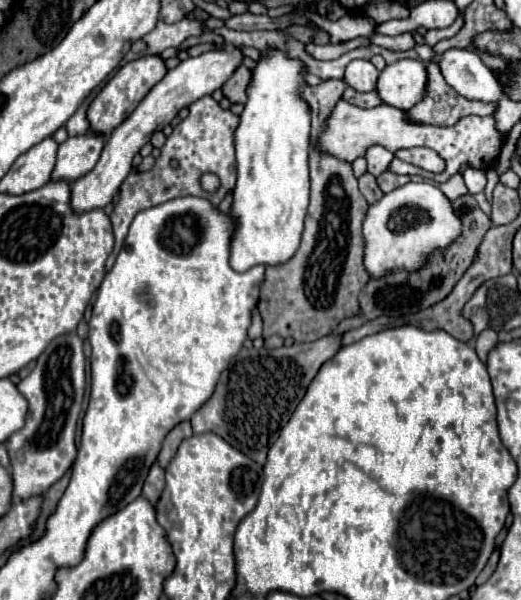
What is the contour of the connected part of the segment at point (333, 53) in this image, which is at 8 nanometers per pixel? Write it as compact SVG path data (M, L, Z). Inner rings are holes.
M358 37L358 39L352 39L348 43L340 43L340 45L316 45L316 43L308 43L308 49L306 53L314 59L320 59L320 61L328 61L328 59L338 59L342 53L350 51L350 49L356 49L360 45L368 45L368 39L364 37Z

